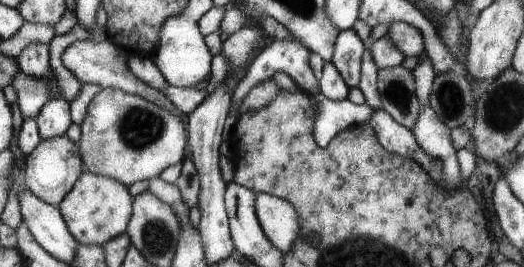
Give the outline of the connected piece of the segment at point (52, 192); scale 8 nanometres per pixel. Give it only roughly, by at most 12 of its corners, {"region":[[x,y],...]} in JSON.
{"region":[[65,135],[27,157],[25,189],[57,207],[83,173]]}

